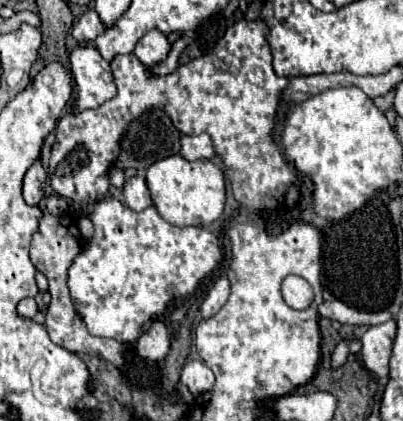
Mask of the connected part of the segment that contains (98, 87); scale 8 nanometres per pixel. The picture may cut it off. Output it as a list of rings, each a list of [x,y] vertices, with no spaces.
[[[79,44],[69,54],[69,62],[77,90],[71,114],[97,108],[117,94],[111,66],[93,44]]]

